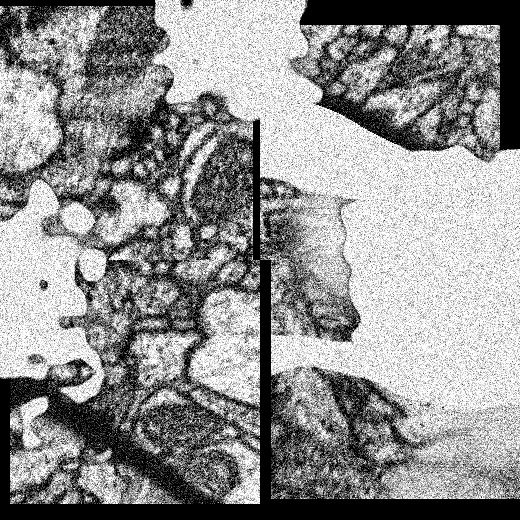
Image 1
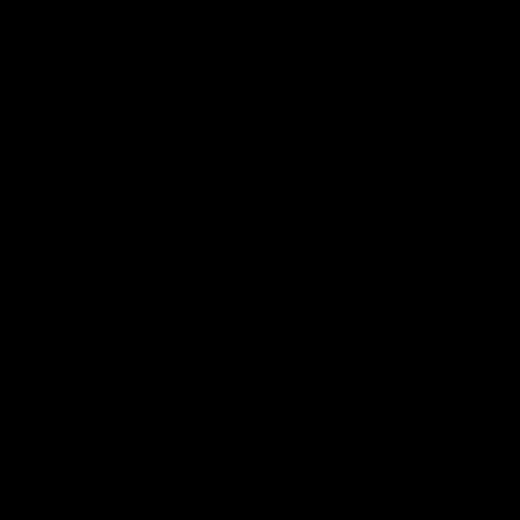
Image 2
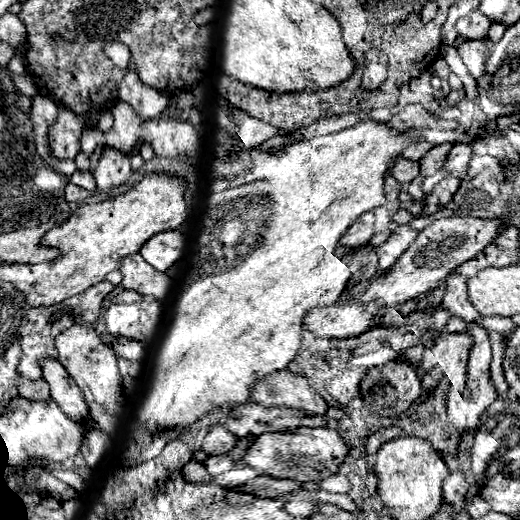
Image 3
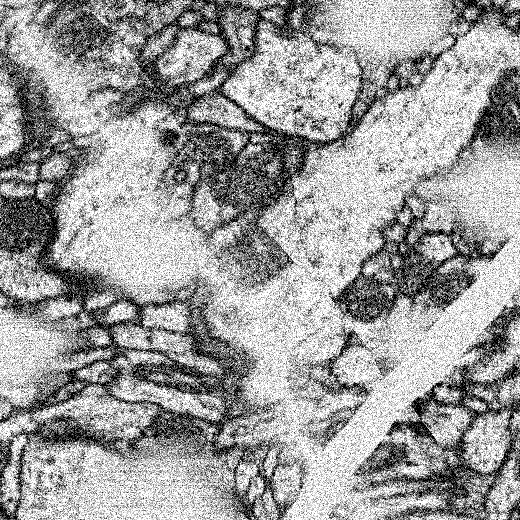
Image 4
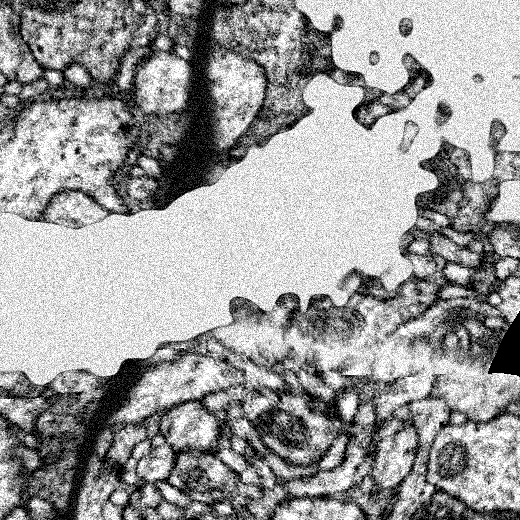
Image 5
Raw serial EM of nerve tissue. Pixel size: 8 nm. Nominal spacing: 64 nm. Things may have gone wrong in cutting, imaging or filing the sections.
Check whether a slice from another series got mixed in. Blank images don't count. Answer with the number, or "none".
none

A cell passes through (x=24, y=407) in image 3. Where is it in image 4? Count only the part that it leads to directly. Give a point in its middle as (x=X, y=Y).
(x=93, y=414)

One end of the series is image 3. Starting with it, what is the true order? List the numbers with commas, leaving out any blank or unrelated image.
3, 1, 5, 4

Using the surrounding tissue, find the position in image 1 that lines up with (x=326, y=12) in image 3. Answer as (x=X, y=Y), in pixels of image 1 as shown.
(x=41, y=78)

